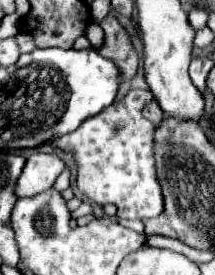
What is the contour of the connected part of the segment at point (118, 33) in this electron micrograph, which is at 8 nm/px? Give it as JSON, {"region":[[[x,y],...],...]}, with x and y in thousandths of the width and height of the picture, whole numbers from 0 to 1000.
{"region":[[[498,58],[470,95],[488,116],[479,167],[460,175],[470,196],[488,196],[488,211],[516,211],[553,240],[572,291],[628,284],[647,247],[647,196],[609,153],[609,124],[553,87],[535,58]]]}

